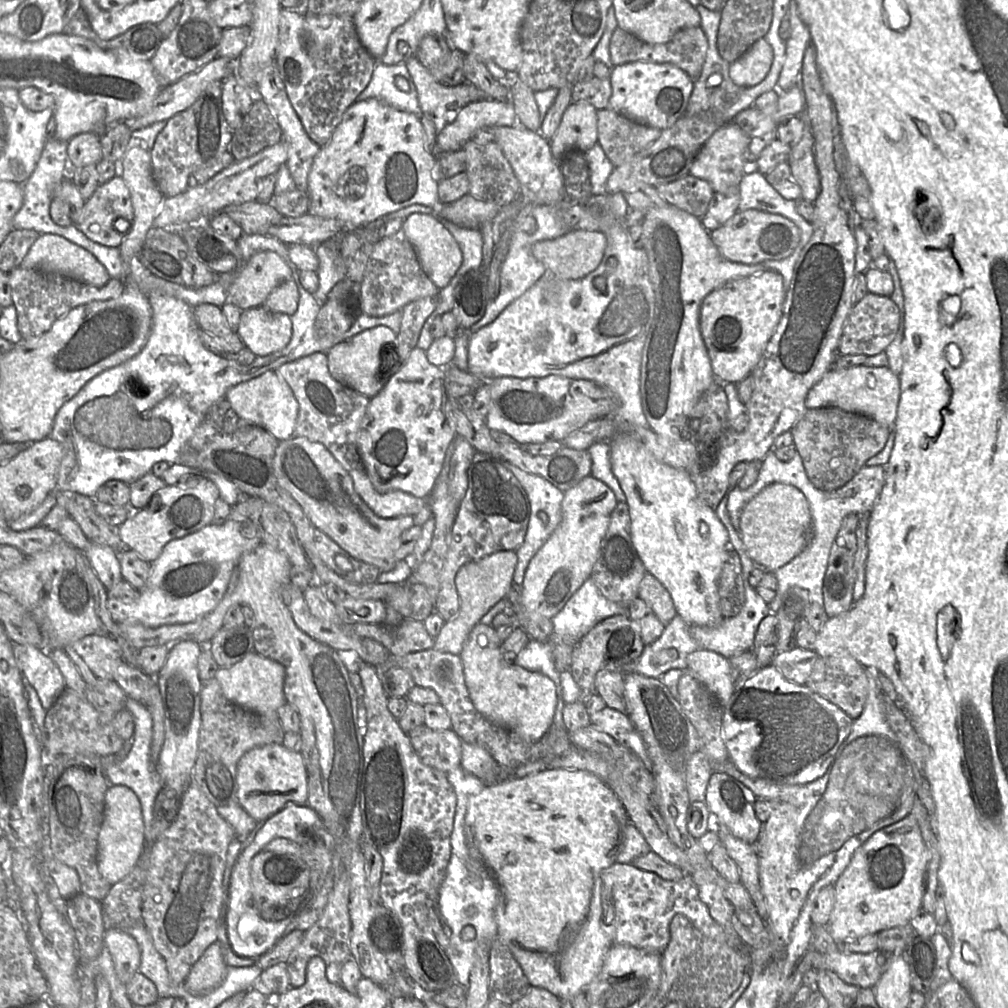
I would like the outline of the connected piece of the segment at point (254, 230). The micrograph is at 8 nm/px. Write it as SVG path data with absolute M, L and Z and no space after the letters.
M258 201L232 204L219 213L229 216L245 234L267 235L269 227L283 218L272 205Z

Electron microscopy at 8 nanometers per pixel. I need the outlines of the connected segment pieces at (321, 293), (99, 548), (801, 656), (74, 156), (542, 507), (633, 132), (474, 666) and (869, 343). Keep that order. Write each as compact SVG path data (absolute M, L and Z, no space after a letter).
M330 242L317 244L314 246L314 251L319 261L316 271L319 285L313 295L323 304L326 302L332 288L340 280L346 278L346 266L341 256L332 248Z
M91 542L84 554L106 590L123 580L117 554L111 547Z
M796 646L791 651L777 653L772 664L787 680L803 685L808 680L818 657L814 650Z
M92 131L72 137L68 141L67 151L74 168L97 165L103 158L100 137Z
M504 462L505 466L514 474L514 476L521 483L525 489L529 502L530 502L530 519L528 523L527 532L524 542L515 551L517 554L517 565L514 571L515 590L520 593L520 587L523 584L526 569L530 560L537 553L537 551L546 543L554 530L559 526L562 521L562 508L561 504L564 497L564 492L552 485L543 477L535 474L527 473L518 467Z
M611 109L597 110L598 143L613 167L628 162L655 142L660 129L629 119Z
M479 622L471 630L460 654L469 696L477 711L491 723L512 731L527 743L535 743L546 734L553 723L557 705L556 686L549 677L540 672L527 670L514 662L506 662L500 650L502 642L492 625Z
M868 292L855 303L846 318L839 342L839 355L873 356L885 351L899 327L899 308L889 296Z

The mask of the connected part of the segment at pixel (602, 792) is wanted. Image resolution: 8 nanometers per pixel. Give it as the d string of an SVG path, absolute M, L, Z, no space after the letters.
M546 769L523 778L506 778L486 785L479 794L469 798L465 815L467 840L479 853L499 889L495 908L497 937L511 951L531 986L545 989L563 999L584 993L600 972L607 952L615 943L614 925L606 925L603 920L601 872L616 862L629 823L627 812L615 792L596 775L580 769Z

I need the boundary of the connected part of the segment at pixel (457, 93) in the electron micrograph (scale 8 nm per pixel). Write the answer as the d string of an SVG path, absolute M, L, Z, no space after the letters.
M414 56L405 65L414 81L422 114L434 123L438 133L465 106L486 98L469 82L454 87L440 83Z

